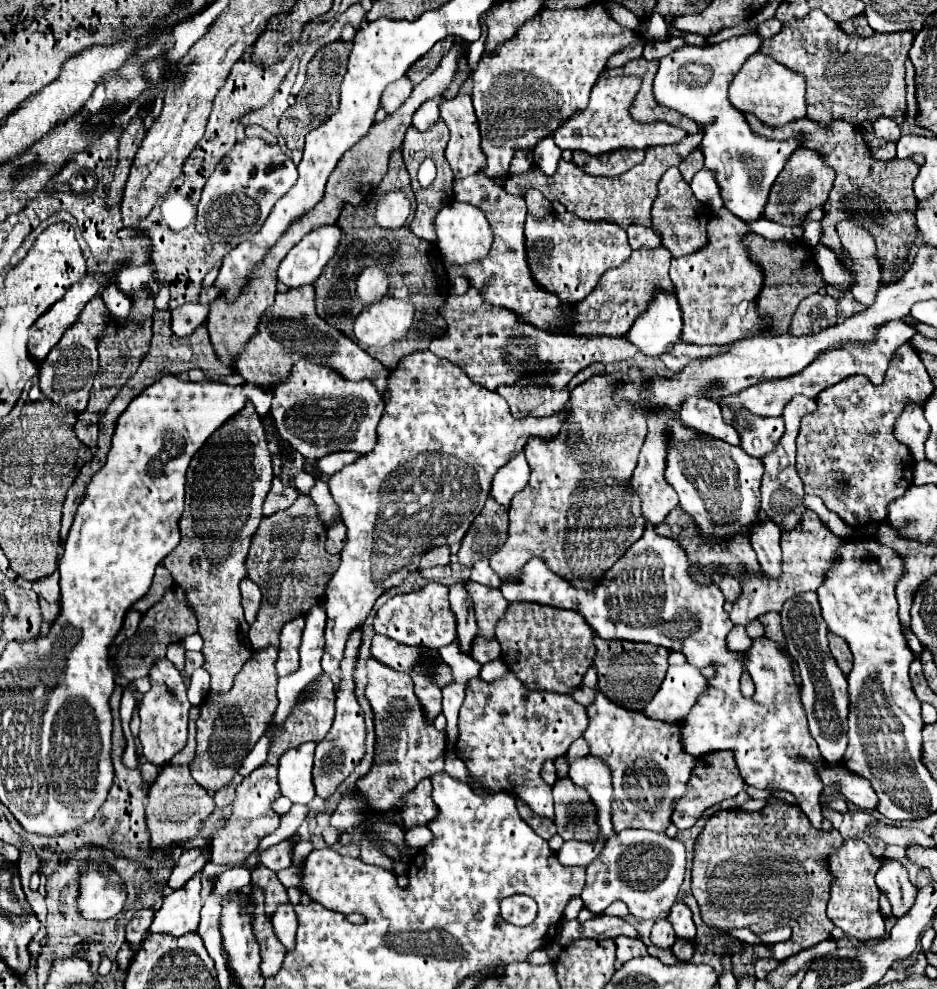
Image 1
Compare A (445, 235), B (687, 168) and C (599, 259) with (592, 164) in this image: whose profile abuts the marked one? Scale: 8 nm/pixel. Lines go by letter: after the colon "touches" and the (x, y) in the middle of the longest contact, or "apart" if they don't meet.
A: apart
B: apart
C: apart

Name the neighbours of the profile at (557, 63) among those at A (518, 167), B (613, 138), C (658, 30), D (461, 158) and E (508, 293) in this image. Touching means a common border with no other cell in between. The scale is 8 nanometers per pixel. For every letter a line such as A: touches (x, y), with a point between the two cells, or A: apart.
A: touches (513, 156)
B: touches (577, 111)
C: touches (642, 36)
D: touches (479, 132)
E: touches (487, 175)

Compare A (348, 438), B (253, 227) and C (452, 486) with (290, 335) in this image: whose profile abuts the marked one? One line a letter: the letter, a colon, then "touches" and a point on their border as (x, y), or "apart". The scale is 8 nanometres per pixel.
A: touches (333, 370)
B: apart
C: touches (386, 382)

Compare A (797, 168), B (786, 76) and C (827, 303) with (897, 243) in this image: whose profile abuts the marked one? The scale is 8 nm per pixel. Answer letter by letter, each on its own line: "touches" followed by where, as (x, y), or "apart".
A: touches (824, 163)
B: touches (770, 126)
C: apart

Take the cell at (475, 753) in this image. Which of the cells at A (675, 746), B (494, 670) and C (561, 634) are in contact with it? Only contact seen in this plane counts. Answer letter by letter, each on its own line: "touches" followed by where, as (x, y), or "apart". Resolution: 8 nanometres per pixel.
A: touches (588, 719)
B: touches (491, 681)
C: touches (536, 690)

